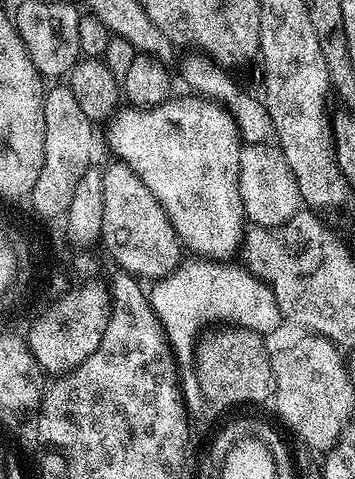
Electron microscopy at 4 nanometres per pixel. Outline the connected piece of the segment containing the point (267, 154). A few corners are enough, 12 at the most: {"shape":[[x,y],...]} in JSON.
{"shape":[[271,142],[242,145],[237,186],[246,219],[281,225],[301,191]]}

